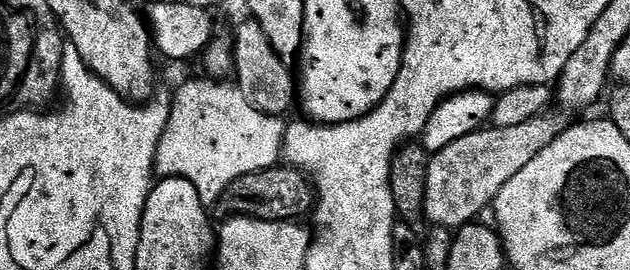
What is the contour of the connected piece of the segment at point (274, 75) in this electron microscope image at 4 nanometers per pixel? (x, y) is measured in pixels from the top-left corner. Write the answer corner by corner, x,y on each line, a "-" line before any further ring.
255,20
240,22
236,26
236,38
231,39
232,44
232,64
234,67
234,82
240,87
242,96
258,108
258,112
263,114
275,114
277,116
287,115
287,110
291,108
292,102
298,98
298,82
290,71
289,63
283,62
274,52
274,47
270,45
270,39
266,32
262,32
262,24

